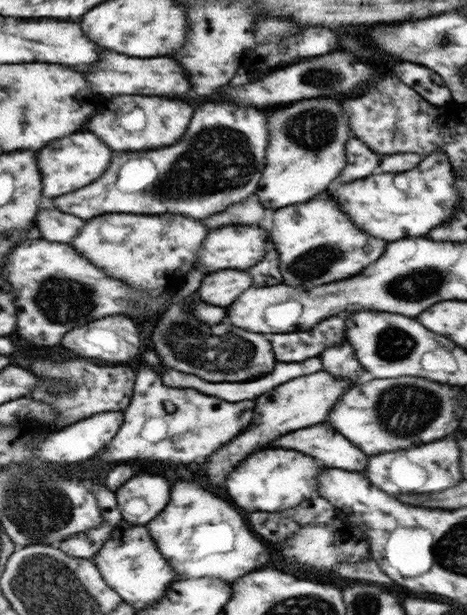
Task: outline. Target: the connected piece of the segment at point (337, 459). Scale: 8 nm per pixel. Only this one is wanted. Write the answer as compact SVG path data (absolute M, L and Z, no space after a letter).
M325 422L283 434L275 438L275 440L271 440L268 446L296 450L296 452L316 458L324 467L338 468L349 472L361 473L364 471L368 459L361 450L350 444L349 440L335 432L335 429L328 426Z

